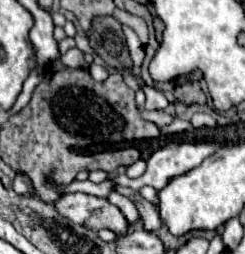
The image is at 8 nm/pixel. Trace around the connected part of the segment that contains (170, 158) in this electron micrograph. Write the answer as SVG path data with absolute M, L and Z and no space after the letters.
M211 141L199 143L171 143L151 154L147 160L147 170L141 178L131 180L127 174L109 174L119 186L129 186L133 190L141 190L143 186L153 186L157 190L165 188L173 178L197 168L209 154L217 150L216 143Z

